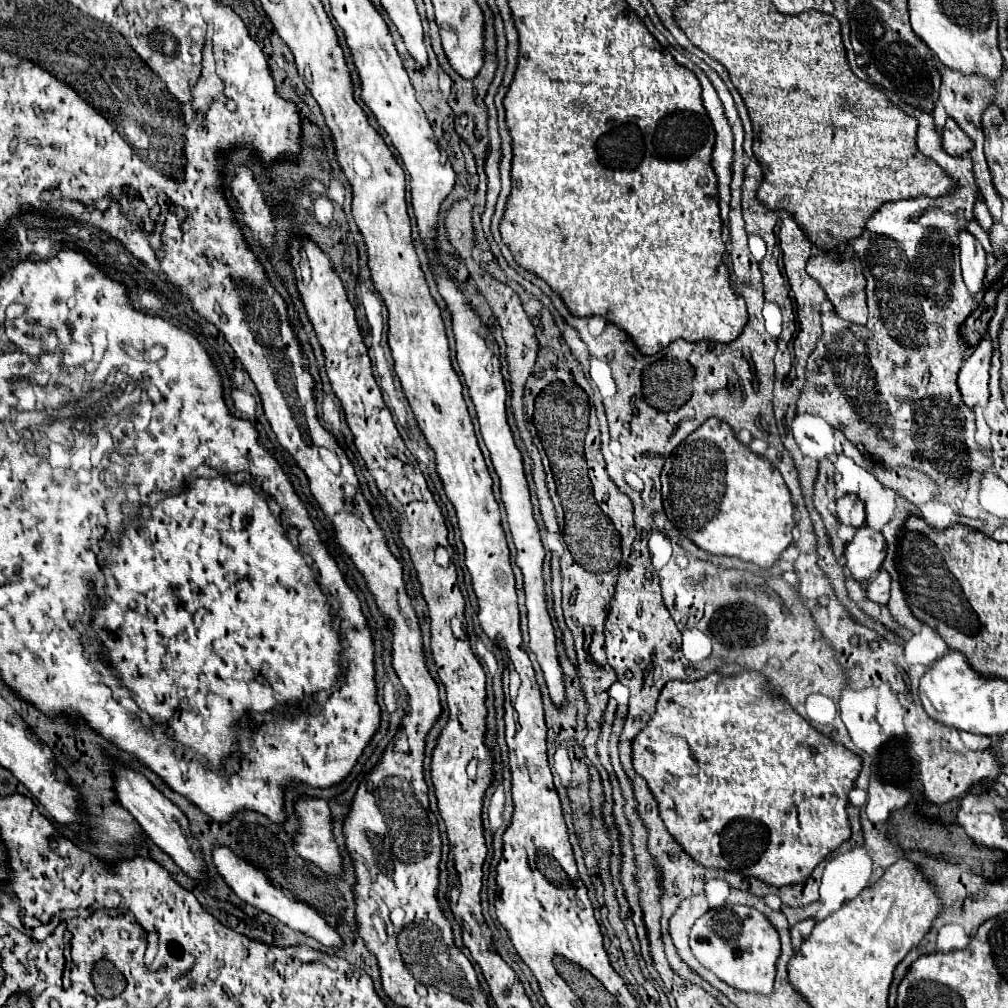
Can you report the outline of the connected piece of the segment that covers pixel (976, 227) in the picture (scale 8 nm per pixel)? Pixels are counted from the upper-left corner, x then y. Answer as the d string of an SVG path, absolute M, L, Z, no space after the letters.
M977 219L967 222L967 230L979 240L987 254L993 254L993 247L989 241L988 234L981 228Z

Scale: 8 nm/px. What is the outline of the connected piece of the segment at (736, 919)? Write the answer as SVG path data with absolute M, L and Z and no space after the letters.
M749 906L711 908L693 924L689 946L693 956L725 984L743 992L771 994L781 944L775 928L761 912Z

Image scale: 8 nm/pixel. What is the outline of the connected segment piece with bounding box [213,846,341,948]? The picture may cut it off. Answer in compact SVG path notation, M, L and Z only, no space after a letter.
M215 846L215 848L213 848L213 864L217 866L217 872L223 876L223 880L227 882L227 886L229 886L243 902L247 902L247 904L259 908L261 912L265 912L265 914L277 918L279 922L287 924L289 928L299 930L299 932L303 932L303 934L307 934L307 936L319 940L319 942L325 944L325 946L331 946L331 948L341 946L339 934L337 934L331 926L327 926L327 922L325 922L311 906L307 906L305 902L297 900L287 888L283 888L283 886L279 886L279 888L273 886L273 884L267 880L267 876L265 876L257 866L253 866L253 864L249 864L247 860L239 858L229 846Z

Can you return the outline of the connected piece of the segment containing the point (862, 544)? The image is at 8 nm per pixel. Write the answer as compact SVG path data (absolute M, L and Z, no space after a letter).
M861 526L853 540L845 546L845 566L851 574L851 578L859 582L871 580L885 558L885 538L881 532L871 530L867 526Z

